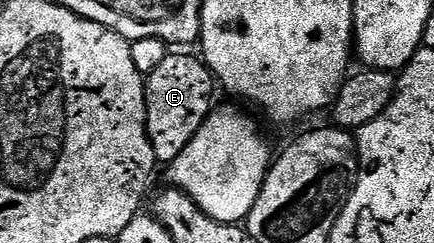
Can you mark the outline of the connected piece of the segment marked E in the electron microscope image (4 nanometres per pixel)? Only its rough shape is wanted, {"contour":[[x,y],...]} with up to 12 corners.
{"contour":[[169,52],[147,74],[148,138],[171,163],[214,108],[212,72]]}

